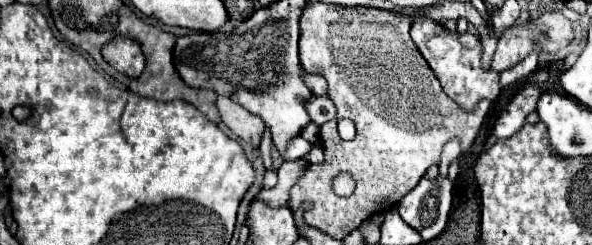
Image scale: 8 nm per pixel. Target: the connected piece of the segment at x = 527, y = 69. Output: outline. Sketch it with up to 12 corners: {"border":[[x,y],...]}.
{"border":[[537,54],[501,72],[501,88],[527,80],[537,68]]}

